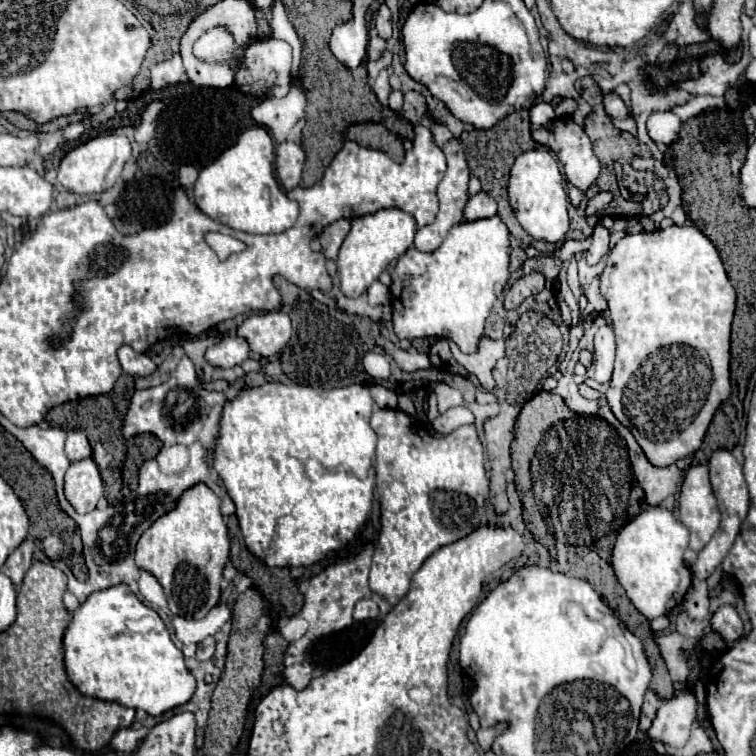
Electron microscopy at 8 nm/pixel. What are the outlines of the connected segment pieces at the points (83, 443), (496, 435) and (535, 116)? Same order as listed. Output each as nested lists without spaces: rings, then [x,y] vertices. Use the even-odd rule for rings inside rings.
[[[74,430],[66,438],[66,456],[70,462],[78,462],[92,456],[92,448],[86,440],[86,434],[82,430]]]
[[[500,406],[500,414],[484,422],[486,448],[490,456],[488,460],[492,468],[490,502],[498,514],[504,514],[508,510],[506,472],[510,470],[510,444],[514,440],[518,412],[520,412],[520,406]]]
[[[538,102],[530,108],[530,122],[532,122],[532,128],[540,128],[540,126],[546,126],[554,120],[554,108],[546,102]]]

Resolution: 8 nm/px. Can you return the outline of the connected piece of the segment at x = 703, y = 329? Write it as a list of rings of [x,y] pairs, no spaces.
[[[670,226],[670,228],[664,228],[664,230],[654,230],[654,232],[626,234],[624,238],[620,238],[614,244],[614,248],[608,254],[606,268],[602,272],[600,290],[602,290],[604,298],[608,300],[612,328],[616,332],[616,366],[614,366],[614,374],[612,374],[612,380],[610,380],[612,384],[606,390],[606,400],[610,404],[610,410],[634,434],[636,442],[644,450],[650,464],[654,464],[658,468],[664,468],[664,466],[672,466],[680,458],[694,456],[694,452],[702,444],[702,438],[706,434],[708,424],[712,422],[714,412],[718,410],[722,400],[726,400],[732,392],[732,384],[730,384],[730,324],[732,324],[732,316],[734,316],[736,290],[726,276],[726,270],[722,266],[722,260],[718,256],[716,246],[696,226]]]

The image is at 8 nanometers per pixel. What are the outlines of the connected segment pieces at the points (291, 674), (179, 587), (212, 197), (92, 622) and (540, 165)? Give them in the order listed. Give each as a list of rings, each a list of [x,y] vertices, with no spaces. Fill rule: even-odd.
[[[308,660],[304,662],[298,662],[294,666],[286,666],[284,668],[284,678],[286,682],[296,688],[296,690],[302,690],[308,686],[308,682],[312,680],[312,664]]]
[[[196,484],[182,494],[178,508],[156,520],[138,540],[136,564],[148,570],[162,584],[172,614],[200,620],[220,600],[222,570],[228,562],[230,540],[220,514],[218,496],[204,484]]]
[[[248,128],[240,134],[238,142],[222,152],[214,164],[198,174],[194,196],[198,208],[234,230],[250,234],[280,234],[296,224],[298,204],[294,204],[280,188],[272,174],[274,142],[266,128]]]
[[[126,584],[90,594],[88,600],[72,614],[72,622],[64,634],[64,664],[70,682],[84,696],[118,702],[128,708],[140,708],[152,716],[160,716],[166,710],[186,704],[196,690],[196,680],[184,664],[184,654],[170,640],[162,618],[152,608],[144,606]],[[138,624],[152,626],[152,630],[134,632],[134,626]]]
[[[546,150],[524,152],[516,158],[510,170],[508,198],[518,222],[534,239],[542,242],[558,242],[568,230],[568,196],[562,188],[562,174],[556,160]],[[540,170],[540,174],[536,174]]]

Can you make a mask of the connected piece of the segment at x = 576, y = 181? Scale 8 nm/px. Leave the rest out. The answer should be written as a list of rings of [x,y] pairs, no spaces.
[[[558,118],[554,120],[550,126],[546,128],[540,128],[540,130],[534,130],[532,132],[532,138],[538,142],[538,144],[544,144],[548,148],[554,150],[554,154],[558,156],[558,160],[562,162],[564,166],[564,174],[568,178],[568,182],[572,186],[576,186],[578,190],[586,192],[590,188],[590,184],[594,184],[594,180],[598,178],[600,174],[600,160],[598,156],[594,154],[592,150],[592,142],[590,138],[586,136],[586,132],[572,120],[572,118]]]

